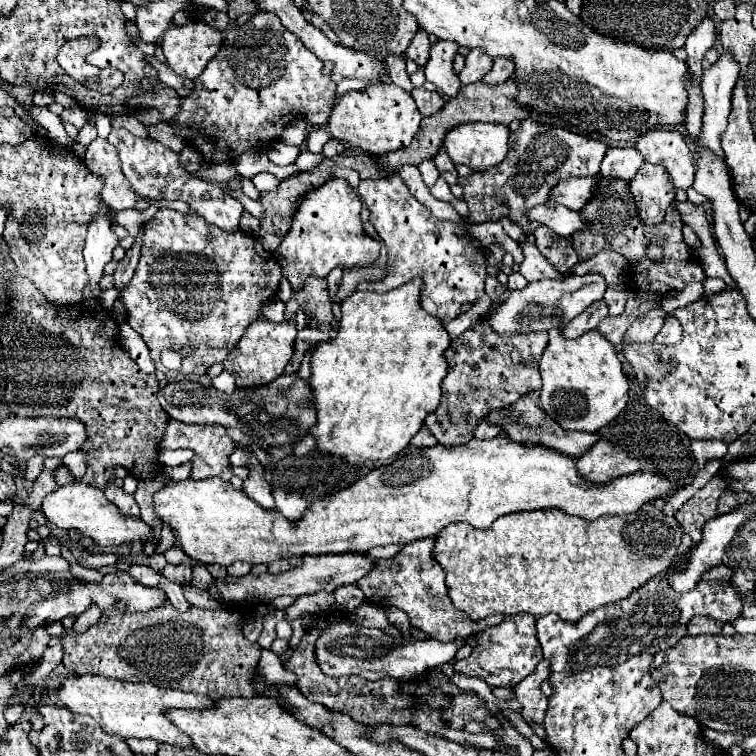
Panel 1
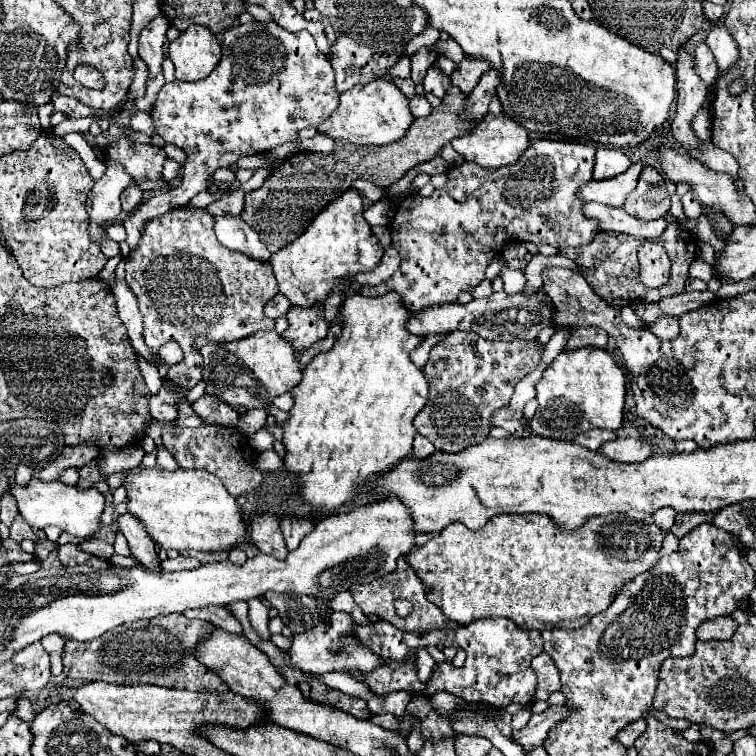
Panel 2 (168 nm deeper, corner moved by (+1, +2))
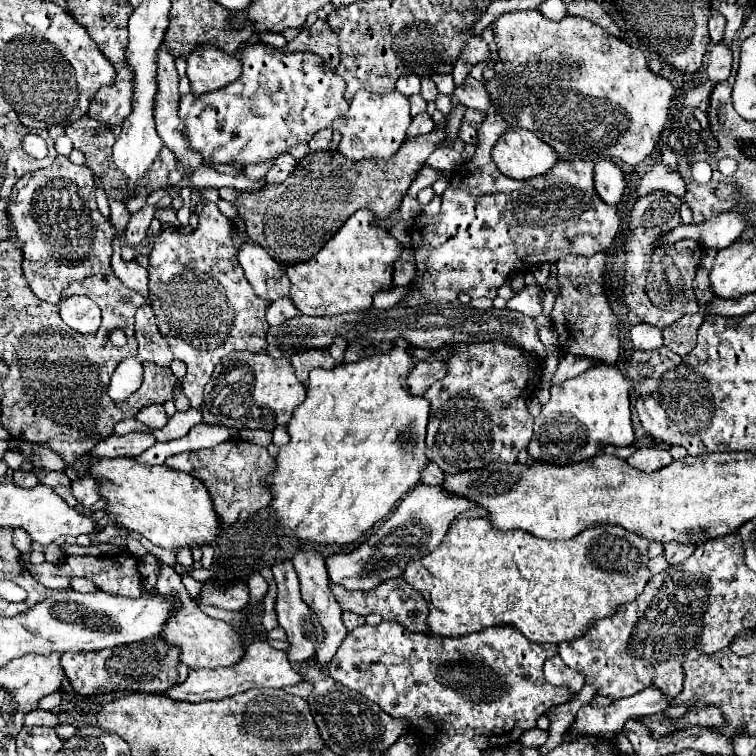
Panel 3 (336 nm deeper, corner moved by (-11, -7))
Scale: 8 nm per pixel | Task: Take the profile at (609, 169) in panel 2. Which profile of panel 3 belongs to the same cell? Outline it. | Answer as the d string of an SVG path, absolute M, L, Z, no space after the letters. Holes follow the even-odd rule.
M608 159L598 161L594 167L594 187L604 203L618 205L626 187L620 167Z

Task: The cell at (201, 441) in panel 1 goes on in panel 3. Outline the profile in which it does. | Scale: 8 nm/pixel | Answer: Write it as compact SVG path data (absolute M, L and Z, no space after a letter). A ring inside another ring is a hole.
M234 439L234 441L224 441L212 449L186 451L186 453L172 455L166 459L166 465L170 469L184 471L200 479L208 487L208 493L212 495L212 505L214 505L214 511L218 513L222 529L228 529L238 519L240 511L256 513L270 503L270 493L262 485L262 477L266 477L274 469L274 457L268 455L266 447Z

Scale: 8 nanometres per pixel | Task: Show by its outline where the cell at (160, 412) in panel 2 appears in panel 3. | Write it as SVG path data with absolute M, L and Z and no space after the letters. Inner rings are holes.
M154 403L154 405L144 407L144 411L140 411L140 415L136 415L134 419L140 421L140 423L144 423L150 429L162 429L166 425L166 421L168 421L168 415L164 413L162 405Z

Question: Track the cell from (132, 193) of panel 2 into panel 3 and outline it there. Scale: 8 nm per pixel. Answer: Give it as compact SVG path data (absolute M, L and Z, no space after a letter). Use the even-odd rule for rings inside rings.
M142 207L138 213L134 213L126 225L124 237L130 247L142 247L146 241L146 231L150 227L150 221L154 217L156 207Z

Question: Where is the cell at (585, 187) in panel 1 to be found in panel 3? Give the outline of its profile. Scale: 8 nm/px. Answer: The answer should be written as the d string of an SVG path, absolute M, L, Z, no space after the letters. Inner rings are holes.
M664 163L660 165L654 165L646 177L640 181L640 187L638 187L638 197L640 195L650 195L652 191L670 191L674 193L676 197L682 197L684 191L686 191L686 183L680 175L678 169L670 169L666 167Z

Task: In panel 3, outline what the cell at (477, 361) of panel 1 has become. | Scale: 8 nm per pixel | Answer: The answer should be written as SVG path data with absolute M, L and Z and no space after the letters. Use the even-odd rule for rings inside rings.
M490 341L490 343L460 343L456 345L454 355L446 363L448 375L436 381L424 393L424 397L430 401L426 457L434 461L444 473L464 473L480 469L494 461L514 463L520 449L524 449L532 437L534 417L528 413L526 401L540 383L542 361L528 355L524 349L508 347L502 341Z

